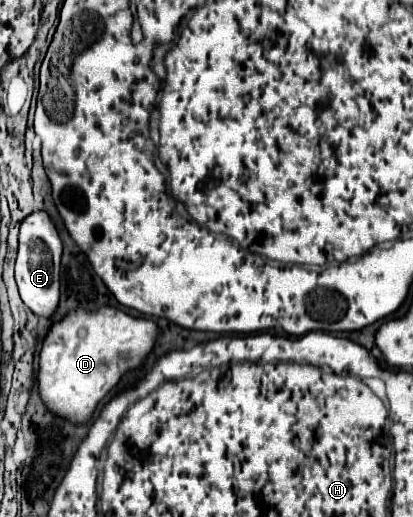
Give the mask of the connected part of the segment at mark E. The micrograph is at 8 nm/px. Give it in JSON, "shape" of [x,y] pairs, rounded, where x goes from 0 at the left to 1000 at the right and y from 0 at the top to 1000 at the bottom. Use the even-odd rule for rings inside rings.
{"shape":[[[82,408],[53,427],[48,439],[48,478],[39,501],[39,547],[48,559],[48,574],[58,590],[92,609],[97,617],[121,617],[145,582],[145,497],[150,497],[150,466],[116,412]]]}

